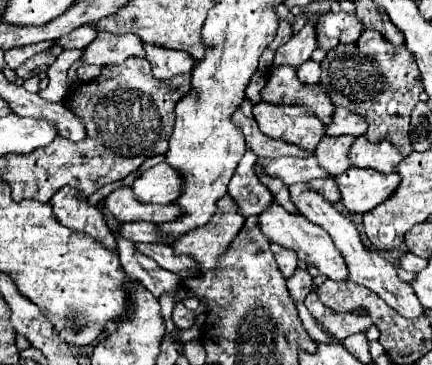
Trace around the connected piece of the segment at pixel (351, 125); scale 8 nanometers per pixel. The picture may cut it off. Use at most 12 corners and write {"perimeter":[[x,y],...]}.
{"perimeter":[[336,108],[328,136],[362,136],[366,122],[362,116]]}

